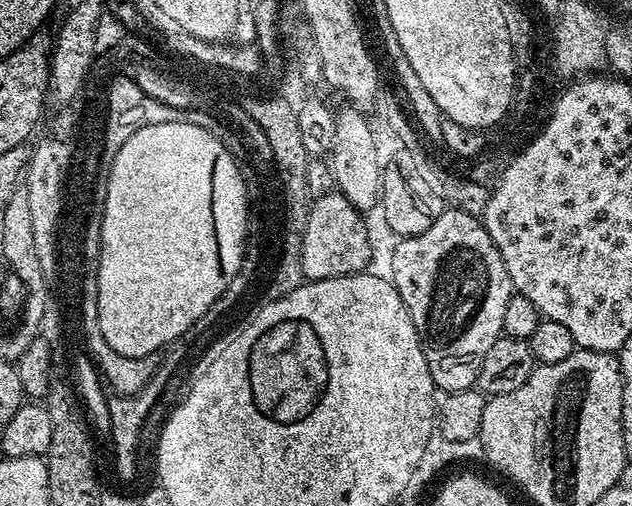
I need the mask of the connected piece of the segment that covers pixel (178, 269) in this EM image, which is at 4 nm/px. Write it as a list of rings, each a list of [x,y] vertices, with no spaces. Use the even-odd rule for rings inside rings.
[[[166,123],[165,125],[149,125],[145,129],[137,129],[116,155],[108,175],[107,196],[104,201],[103,220],[101,221],[99,272],[97,273],[97,321],[105,341],[125,357],[144,358],[162,352],[175,338],[181,337],[186,330],[206,313],[213,305],[227,283],[241,269],[244,252],[243,207],[239,202],[237,177],[235,171],[229,169],[229,158],[224,154],[228,144],[213,133],[205,133],[197,125],[184,123]]]

